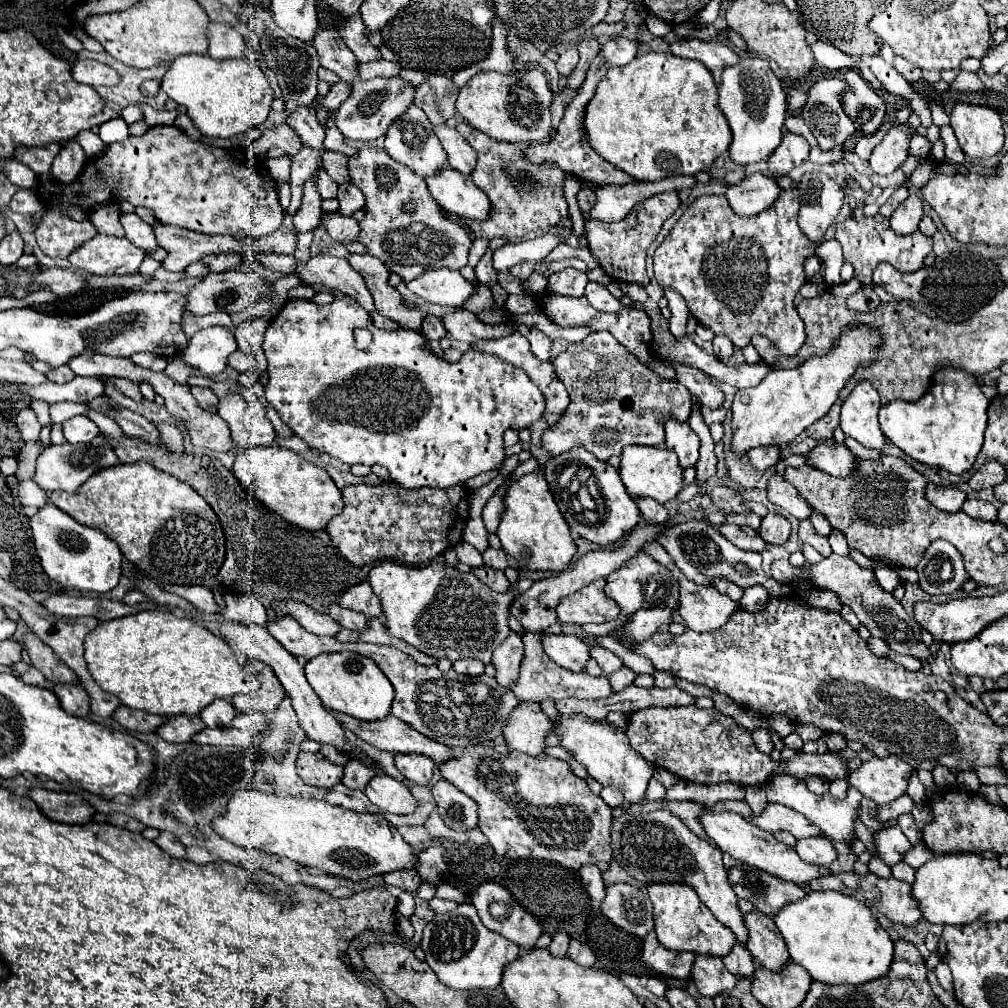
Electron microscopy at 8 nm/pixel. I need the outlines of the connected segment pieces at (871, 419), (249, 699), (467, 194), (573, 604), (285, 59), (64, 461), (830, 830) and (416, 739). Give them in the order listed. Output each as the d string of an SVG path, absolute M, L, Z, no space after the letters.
M862 380L842 404L840 428L846 436L858 440L866 448L882 450L886 438L878 424L880 398L868 380Z
M250 660L248 672L258 678L260 690L252 692L252 694L238 694L232 698L232 704L240 712L250 712L250 710L272 712L276 708L276 704L286 696L284 688L280 686L278 678L272 674L272 668L264 666L262 662Z
M446 166L438 176L426 178L426 184L430 194L448 214L476 222L490 218L492 202L484 190L472 182L470 176L456 174L456 170Z
M600 578L584 586L582 590L574 592L572 596L562 598L560 604L556 606L558 620L568 624L586 624L586 622L604 624L616 620L620 608L604 594L604 586L606 578Z
M242 2L240 18L242 18L244 24L248 24L254 30L254 34L260 40L260 48L262 48L262 54L264 54L264 60L266 60L268 68L276 72L278 84L282 88L282 98L286 100L286 114L290 114L290 110L296 110L296 106L310 104L314 100L314 96L316 96L316 82L318 82L316 72L320 68L318 54L316 54L314 46L308 44L308 42L302 42L298 38L292 38L290 34L280 30L272 22L270 12L264 10L264 8L250 6L250 4Z
M96 436L90 444L64 444L64 446L48 446L40 456L36 464L36 484L46 490L66 490L66 492L76 492L92 474L96 474L102 468L110 468L118 464L118 456L110 442L102 436Z
M780 776L780 778L772 778L772 782L768 784L768 800L770 802L778 802L784 804L800 814L804 814L812 824L816 824L822 834L826 838L830 838L832 842L842 842L842 844L852 844L858 840L856 836L856 820L860 818L860 792L858 790L848 790L848 796L844 800L836 800L830 794L824 796L814 796L804 782L800 782L800 778L788 778L788 776Z
M332 712L334 718L348 730L352 730L360 740L388 752L406 752L406 754L424 754L430 756L436 764L446 762L454 756L452 748L432 742L430 738L424 738L420 732L412 730L408 724L398 720L396 716L388 714L382 720L372 722L360 722L356 718L348 718L346 714Z

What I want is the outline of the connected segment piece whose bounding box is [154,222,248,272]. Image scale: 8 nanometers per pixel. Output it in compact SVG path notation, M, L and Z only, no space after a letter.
M160 222L154 224L154 230L160 246L168 250L168 258L162 264L168 272L182 272L188 264L196 262L206 254L220 254L228 250L234 250L238 254L248 252L246 246L232 236L192 234L190 230L180 230L178 226L164 226Z

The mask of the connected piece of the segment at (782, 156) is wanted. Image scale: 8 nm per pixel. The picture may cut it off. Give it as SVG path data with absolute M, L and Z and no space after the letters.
M784 132L780 146L774 150L772 158L768 158L770 174L774 178L788 176L792 168L796 168L808 160L808 150L810 150L810 146L808 146L806 138L792 134L792 132Z

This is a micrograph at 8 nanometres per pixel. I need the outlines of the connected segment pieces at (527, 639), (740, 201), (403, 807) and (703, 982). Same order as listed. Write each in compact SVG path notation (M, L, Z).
M524 632L524 662L522 662L522 674L520 674L520 682L516 682L516 686L512 686L512 692L516 696L520 696L522 700L532 700L532 702L542 702L542 700L558 700L558 698L586 698L586 700L598 700L598 698L608 698L612 694L610 682L606 676L590 676L586 672L570 672L564 670L560 666L556 666L546 654L544 650L540 650L540 634L528 634Z
M750 174L746 180L728 186L726 198L732 210L740 216L754 216L768 210L780 196L782 188L774 178L764 174Z
M372 778L364 794L368 800L378 806L382 812L390 814L410 814L416 808L416 800L410 794L410 788L394 778Z
M698 956L692 966L692 980L702 996L718 996L732 990L740 976L730 974L718 956Z

